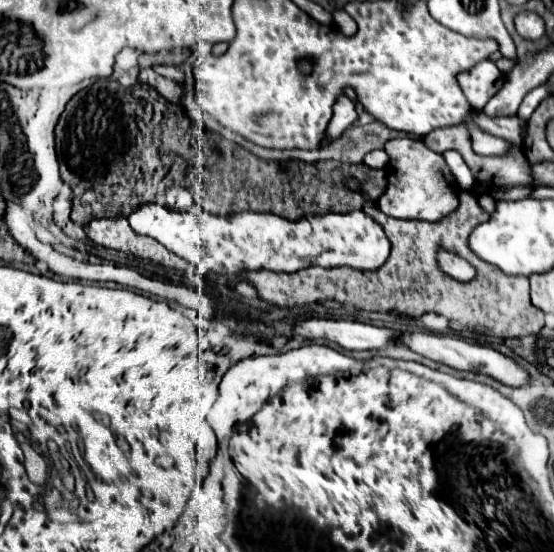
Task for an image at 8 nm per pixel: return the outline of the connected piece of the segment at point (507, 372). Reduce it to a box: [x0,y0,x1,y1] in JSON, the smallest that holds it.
[400,333,532,387]

